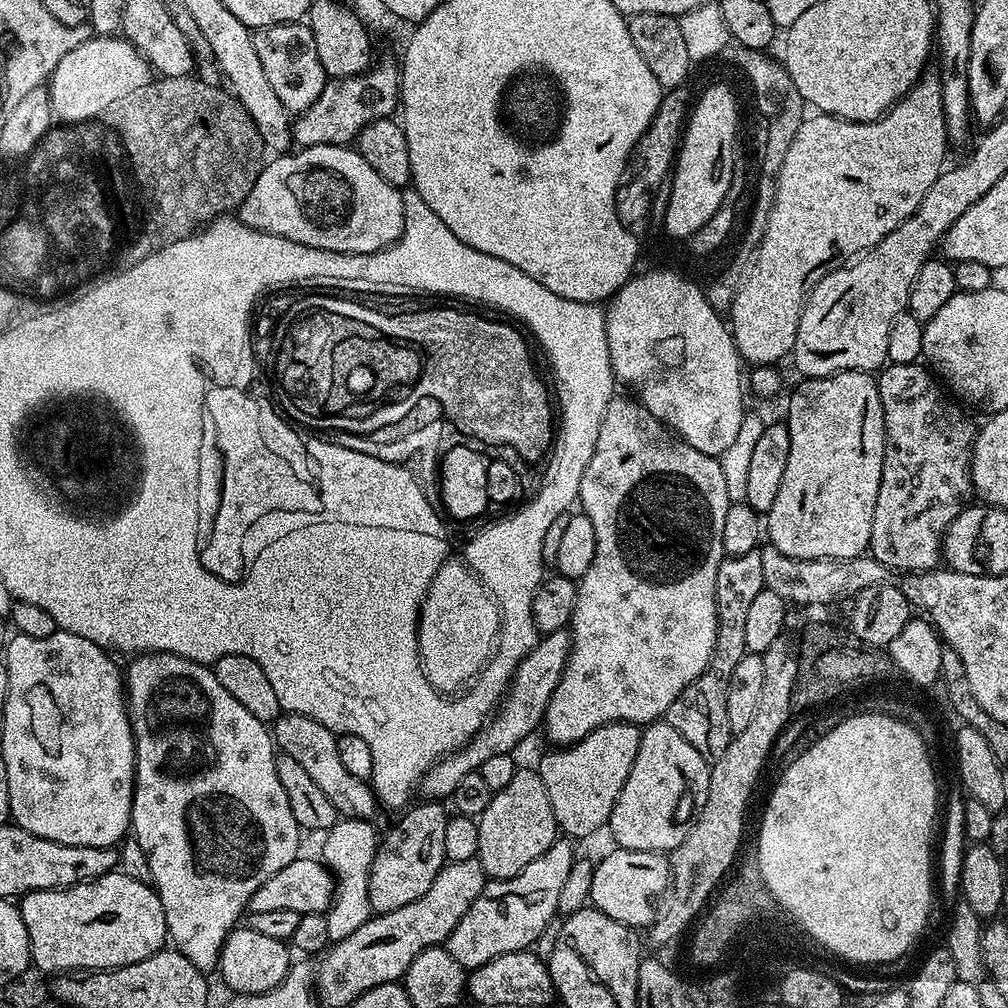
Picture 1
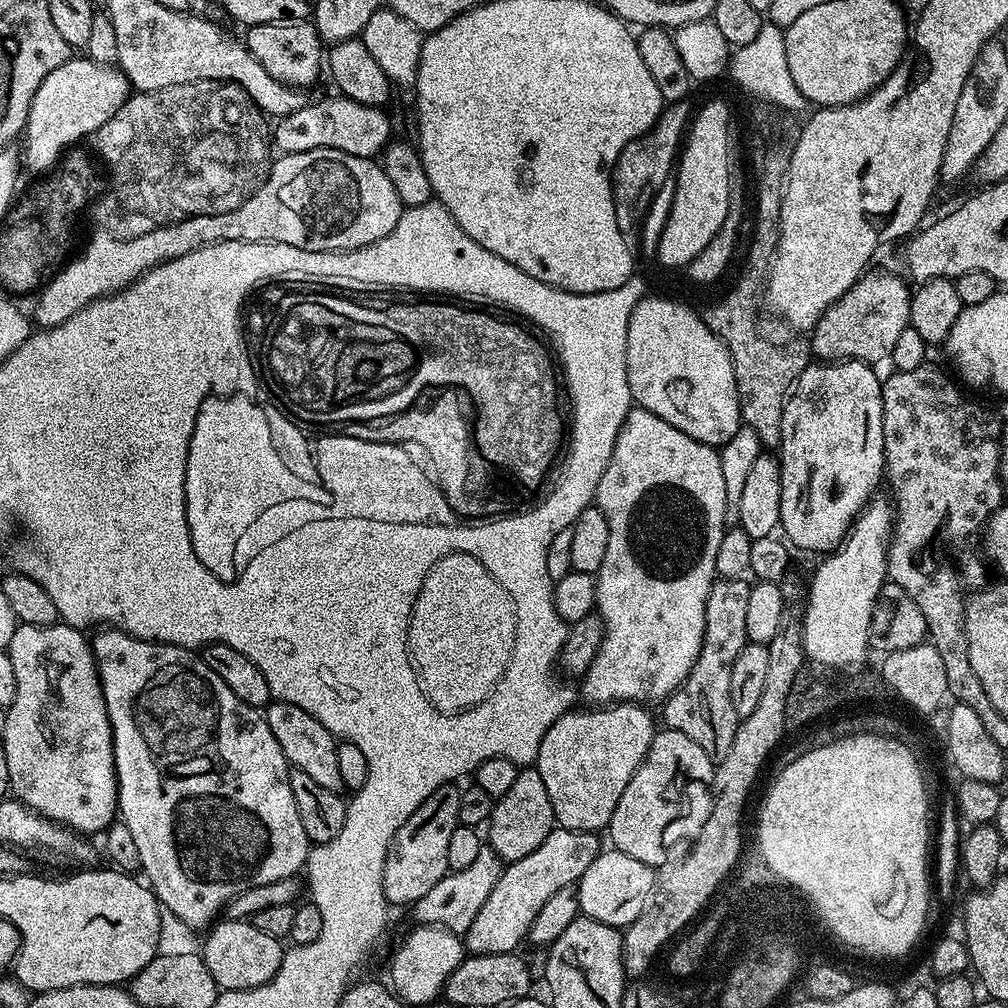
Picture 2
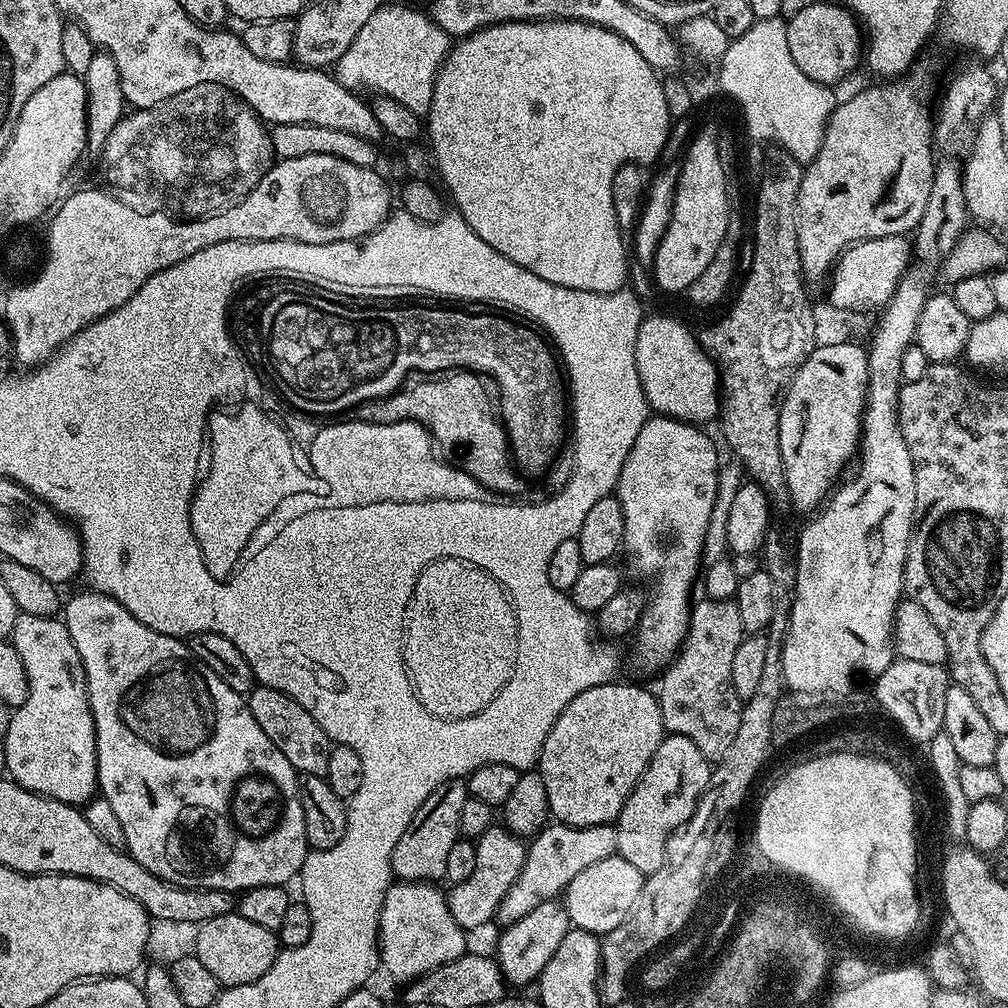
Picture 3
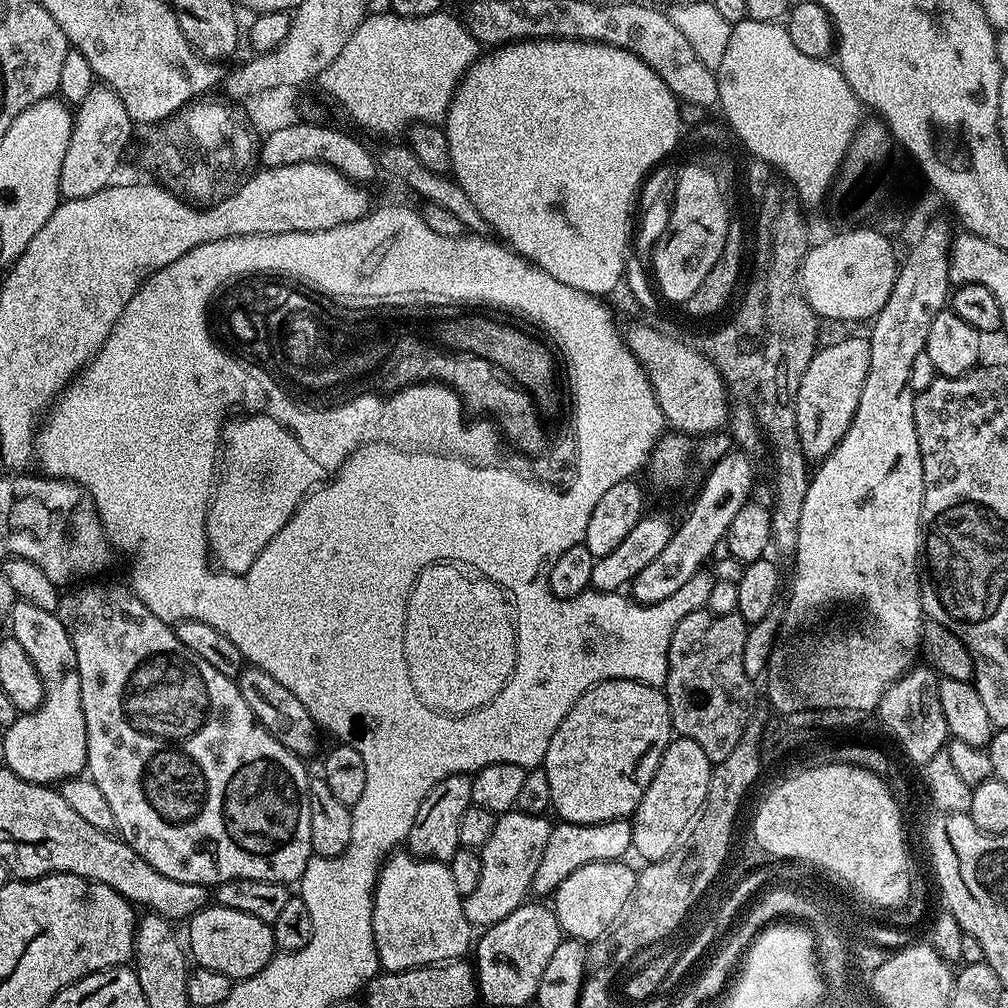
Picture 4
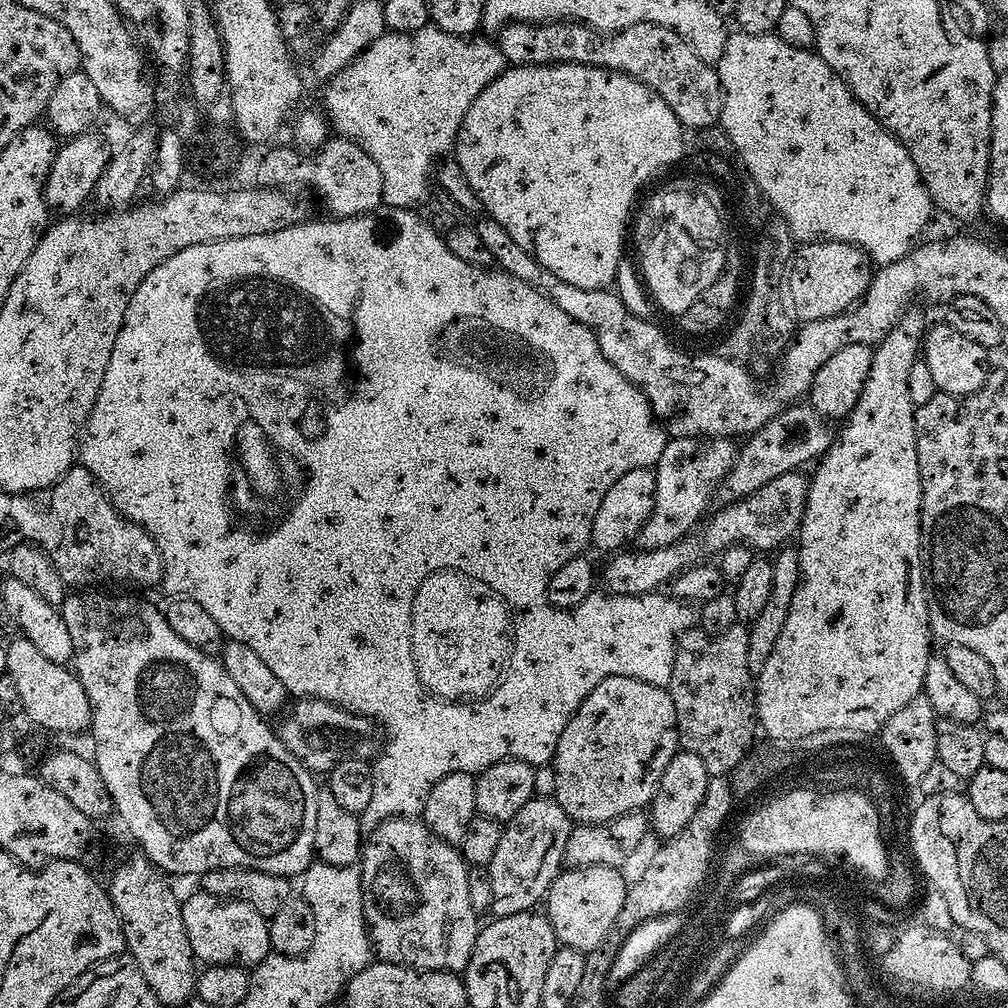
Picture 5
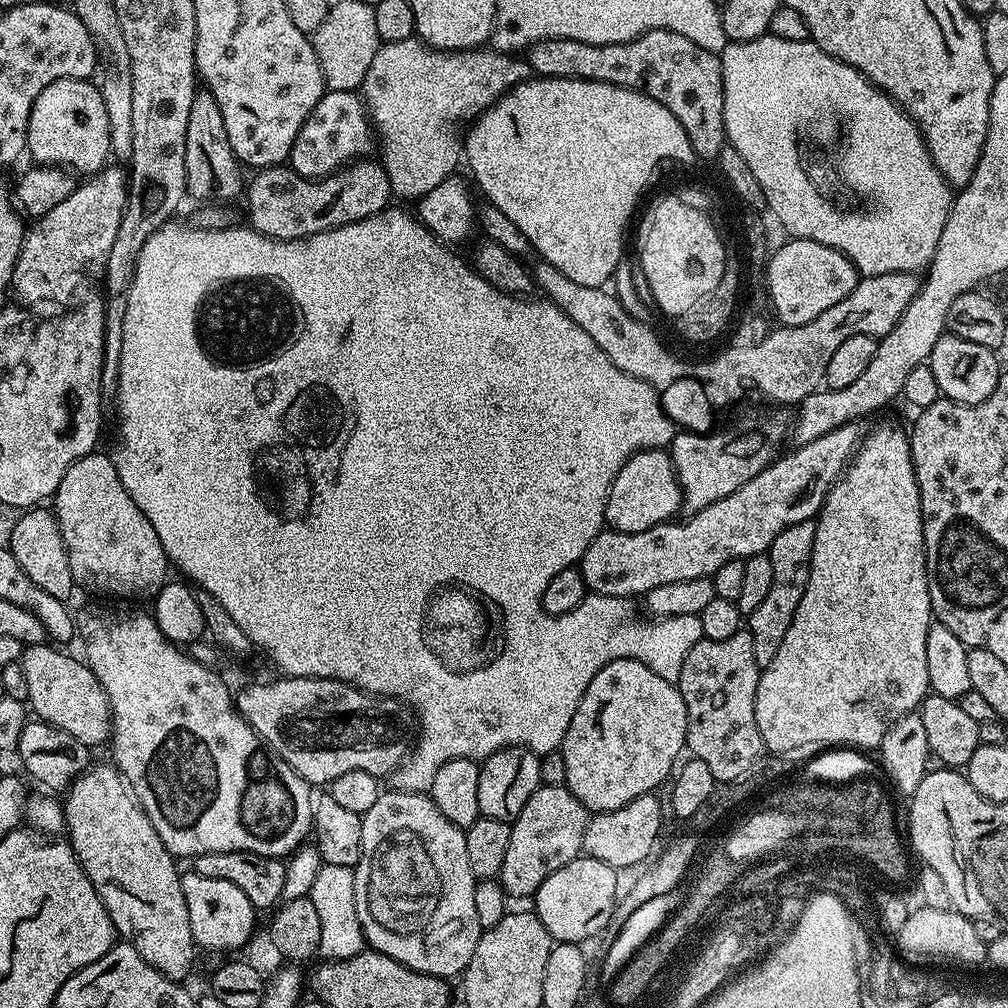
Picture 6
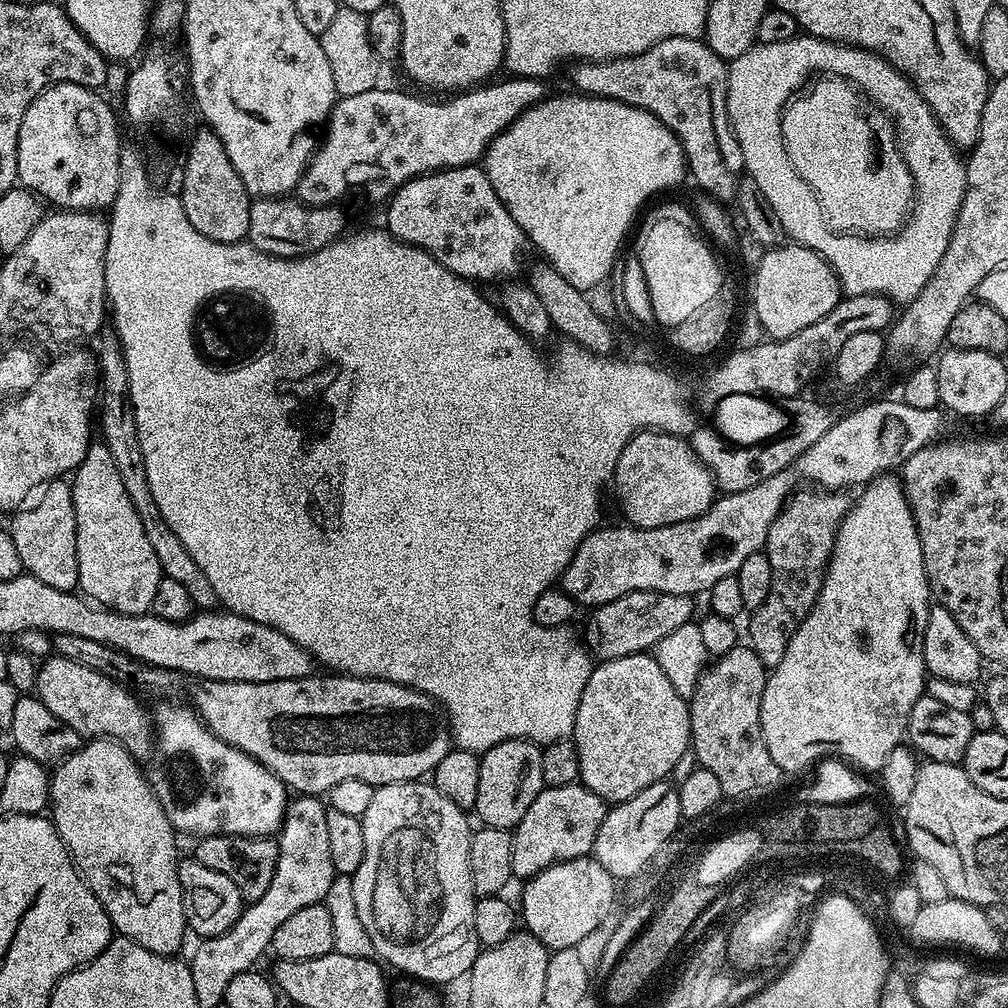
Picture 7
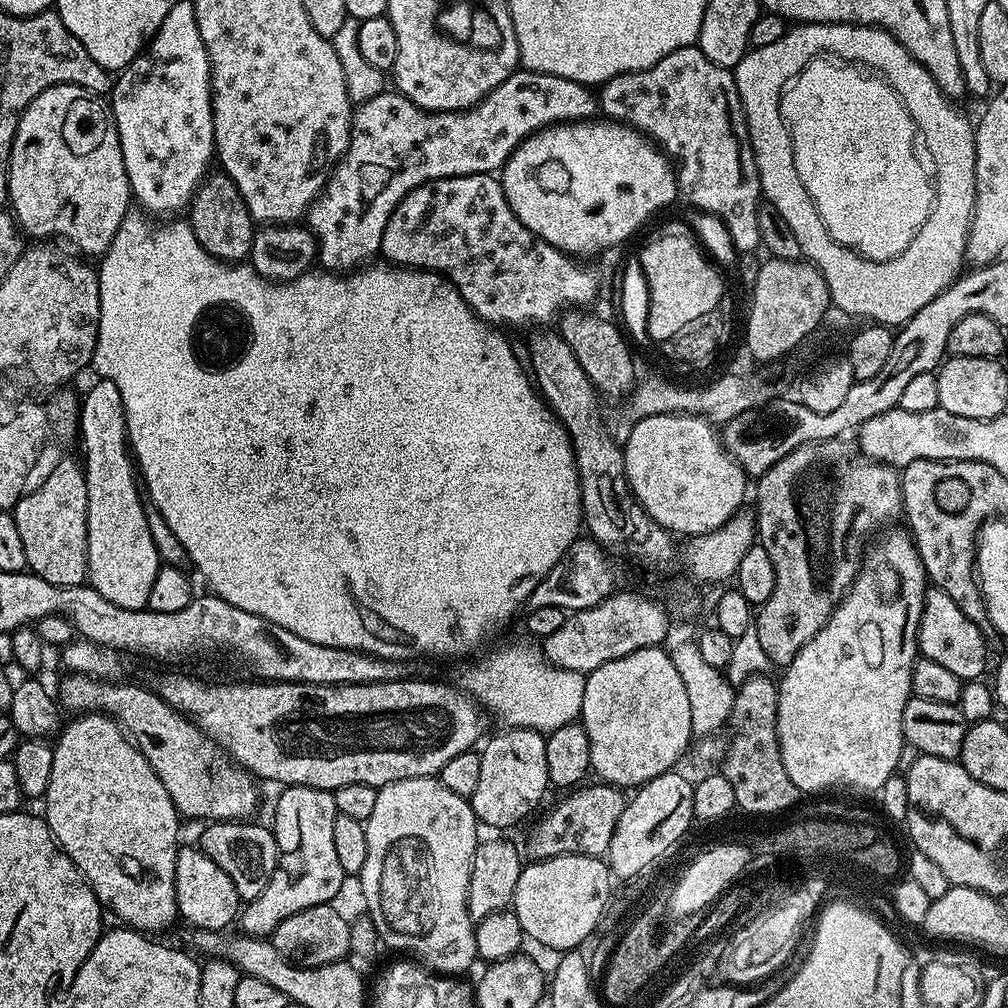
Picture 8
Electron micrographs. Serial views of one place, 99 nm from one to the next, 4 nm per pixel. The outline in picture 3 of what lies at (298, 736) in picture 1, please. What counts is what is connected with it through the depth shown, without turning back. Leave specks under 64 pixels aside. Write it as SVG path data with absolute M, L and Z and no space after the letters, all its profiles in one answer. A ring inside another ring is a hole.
M256 684L252 691L247 693L246 699L250 714L254 714L254 722L258 722L266 738L270 738L270 742L274 742L274 746L278 746L278 750L286 754L286 762L290 762L290 766L294 766L298 774L324 777L326 762L334 745L322 730L322 726L318 726L318 722L314 722L314 718L310 718L310 714L306 714L306 710L298 706L298 702L294 702L294 698L282 694L282 690Z

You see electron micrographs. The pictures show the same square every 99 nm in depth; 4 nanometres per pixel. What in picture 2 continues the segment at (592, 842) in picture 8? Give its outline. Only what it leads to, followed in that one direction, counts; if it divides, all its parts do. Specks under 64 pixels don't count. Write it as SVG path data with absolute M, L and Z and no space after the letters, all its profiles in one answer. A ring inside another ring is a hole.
M482 846L478 850L478 858L474 858L471 866L466 866L466 870L457 872L449 871L447 876L442 878L427 894L422 894L418 902L414 905L417 921L420 924L435 924L443 926L446 930L463 934L470 930L470 922L478 915L478 910L486 903L486 898L490 898L490 890L498 886L502 871L502 861L494 850L487 846Z

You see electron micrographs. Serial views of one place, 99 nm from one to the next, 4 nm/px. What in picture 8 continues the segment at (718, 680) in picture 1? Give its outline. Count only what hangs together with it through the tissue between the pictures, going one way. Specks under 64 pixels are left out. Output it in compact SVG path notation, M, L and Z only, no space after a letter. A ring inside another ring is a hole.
M749 676L736 688L730 719L732 741L727 741L722 761L722 775L734 790L737 809L741 813L749 812L749 817L752 818L772 818L777 814L787 813L793 807L791 804L798 799L794 782L790 782L790 774L786 774L786 766L782 766L782 754L776 733L778 684L769 676Z

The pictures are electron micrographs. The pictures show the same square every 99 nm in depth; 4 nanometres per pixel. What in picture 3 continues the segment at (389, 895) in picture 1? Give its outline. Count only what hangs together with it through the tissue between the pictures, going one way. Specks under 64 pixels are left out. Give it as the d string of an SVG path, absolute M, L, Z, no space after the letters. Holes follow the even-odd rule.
M463 779L442 782L422 802L422 806L412 816L410 826L406 826L406 834L398 838L398 846L394 846L392 855L392 874L397 881L414 880L417 882L440 882L446 874L446 858L456 840L461 839L458 826L458 814L462 805L469 800L468 785Z

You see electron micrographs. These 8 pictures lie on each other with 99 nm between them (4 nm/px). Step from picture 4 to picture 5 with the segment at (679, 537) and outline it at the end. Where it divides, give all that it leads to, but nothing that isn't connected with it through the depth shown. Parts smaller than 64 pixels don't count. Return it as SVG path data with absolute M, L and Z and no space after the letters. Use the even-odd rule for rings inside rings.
M796 402L785 408L739 445L736 460L718 489L719 499L722 498L721 501L724 502L741 500L754 494L754 490L766 486L770 478L778 478L778 474L803 469L805 467L803 464L811 465L817 458L823 456L832 444L834 428L832 432L831 427L833 428L833 425L821 416L811 403Z

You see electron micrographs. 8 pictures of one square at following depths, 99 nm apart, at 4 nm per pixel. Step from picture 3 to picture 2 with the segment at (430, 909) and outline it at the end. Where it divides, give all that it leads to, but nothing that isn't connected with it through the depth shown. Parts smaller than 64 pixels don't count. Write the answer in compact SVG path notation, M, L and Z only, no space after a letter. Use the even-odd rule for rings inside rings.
M420 924L404 936L404 941L396 948L392 961L388 964L390 987L405 1005L432 1004L444 995L444 987L464 960L466 949L459 935L443 926Z

